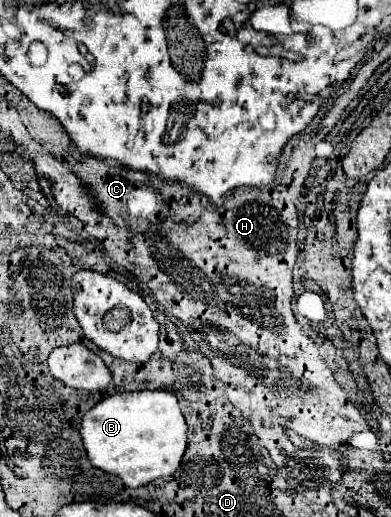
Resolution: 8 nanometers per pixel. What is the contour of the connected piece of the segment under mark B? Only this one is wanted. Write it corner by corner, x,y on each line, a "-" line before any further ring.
171,391
115,393
93,405
81,419
79,435
93,467
121,477
127,487
141,487
177,471
187,449
187,423

